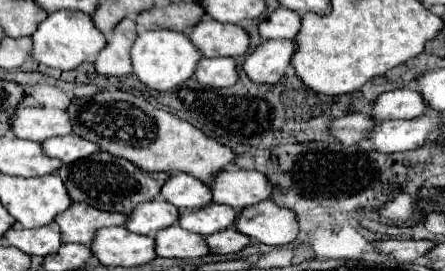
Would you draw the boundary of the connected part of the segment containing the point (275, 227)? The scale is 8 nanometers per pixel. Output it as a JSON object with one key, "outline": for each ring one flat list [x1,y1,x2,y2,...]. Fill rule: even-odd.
{"outline":[[258,203,258,207,242,209,242,219,238,219,238,231,250,239,266,245,288,245,292,243,300,229,294,209,278,207,276,203]]}

